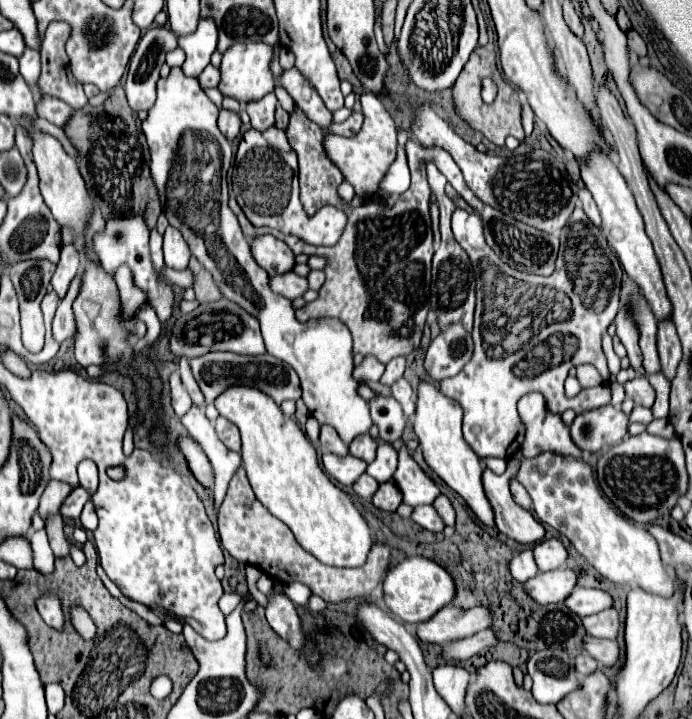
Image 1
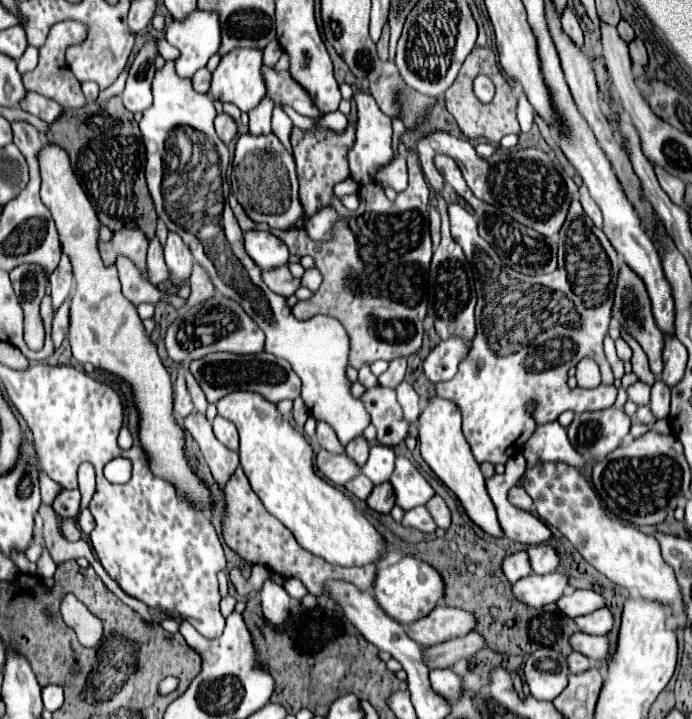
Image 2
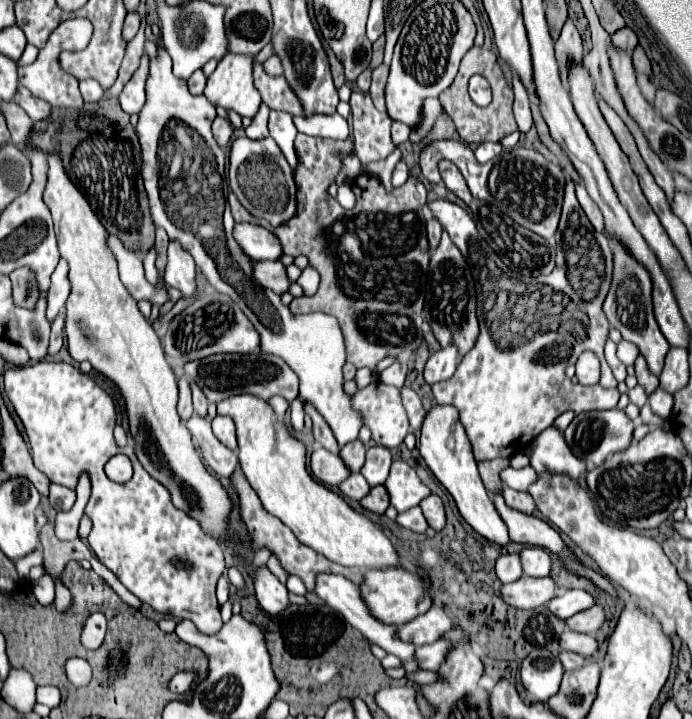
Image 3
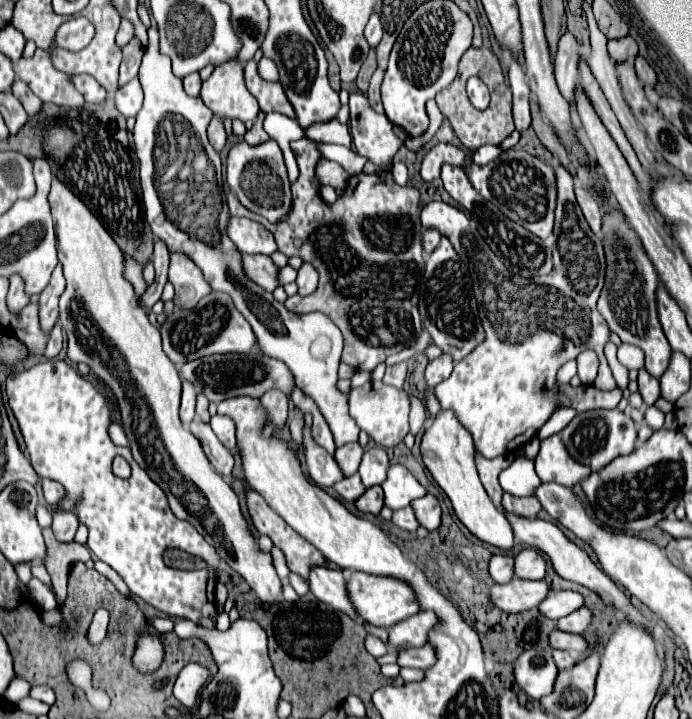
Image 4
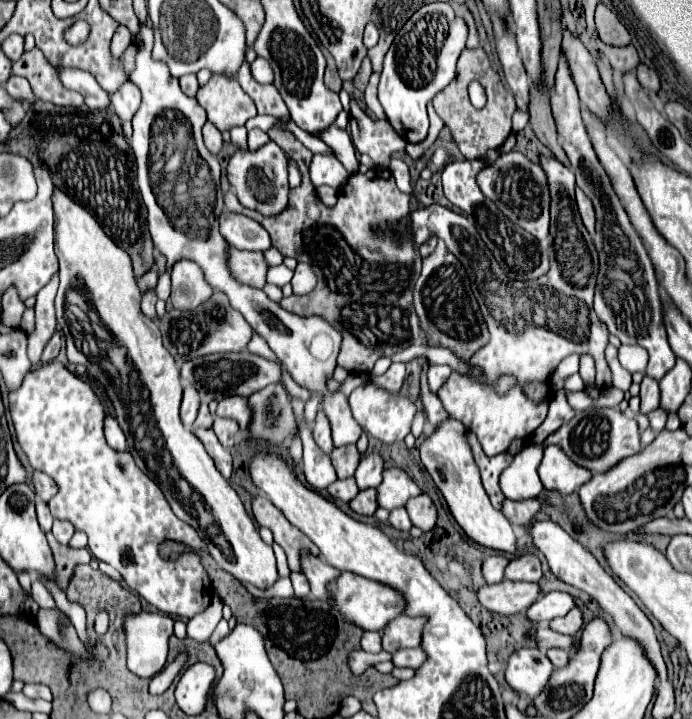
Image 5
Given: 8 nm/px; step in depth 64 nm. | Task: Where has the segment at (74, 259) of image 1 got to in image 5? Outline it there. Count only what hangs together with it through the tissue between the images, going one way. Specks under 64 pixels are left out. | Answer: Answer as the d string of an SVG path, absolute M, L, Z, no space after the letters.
M56 272L52 276L52 280L36 296L36 306L34 306L34 310L36 310L36 330L28 338L28 358L34 364L40 362L42 350L56 330L54 298L56 298L56 292L58 292L58 284L60 284L60 278L58 278L58 272Z

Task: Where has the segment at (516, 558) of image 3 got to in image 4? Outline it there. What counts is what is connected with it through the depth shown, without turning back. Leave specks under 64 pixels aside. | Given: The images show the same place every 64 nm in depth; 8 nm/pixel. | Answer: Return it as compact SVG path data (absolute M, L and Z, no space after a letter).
M498 554L498 556L492 556L490 560L490 576L494 578L494 582L498 584L504 584L508 580L514 578L514 556L504 556L504 554Z

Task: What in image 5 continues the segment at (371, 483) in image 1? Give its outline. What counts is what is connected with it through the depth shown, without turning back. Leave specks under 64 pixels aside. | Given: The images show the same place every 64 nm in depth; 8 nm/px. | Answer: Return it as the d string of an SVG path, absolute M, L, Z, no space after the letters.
M346 478L346 480L336 480L334 484L330 484L328 486L328 492L334 498L340 498L344 502L350 502L360 492L360 488L358 488L358 484L356 484L354 478Z

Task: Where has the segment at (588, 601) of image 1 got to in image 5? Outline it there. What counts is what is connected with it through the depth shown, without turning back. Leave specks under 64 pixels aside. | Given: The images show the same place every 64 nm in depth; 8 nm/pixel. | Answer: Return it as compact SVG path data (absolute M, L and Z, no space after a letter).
M548 592L528 608L528 618L536 622L550 622L558 616L568 614L576 606L574 598L566 592Z

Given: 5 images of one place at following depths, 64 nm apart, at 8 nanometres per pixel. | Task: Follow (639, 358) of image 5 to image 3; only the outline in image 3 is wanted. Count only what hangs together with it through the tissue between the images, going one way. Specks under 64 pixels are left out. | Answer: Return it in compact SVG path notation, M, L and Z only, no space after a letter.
M620 340L620 342L618 342L618 358L620 358L626 366L634 364L636 356L638 356L636 344L632 344L632 342L628 342L628 340Z

